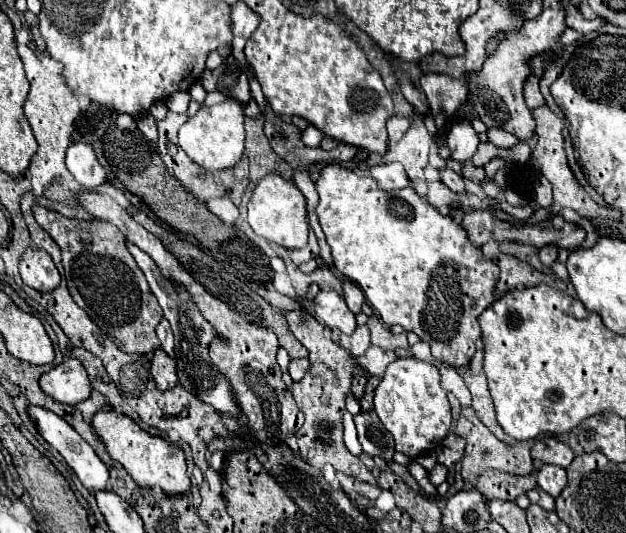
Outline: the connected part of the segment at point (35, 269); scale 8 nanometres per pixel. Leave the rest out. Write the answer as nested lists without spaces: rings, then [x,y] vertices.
[[[30,247],[22,255],[20,275],[28,287],[32,287],[40,293],[52,293],[54,289],[60,287],[60,273],[58,273],[52,257],[42,249]]]

